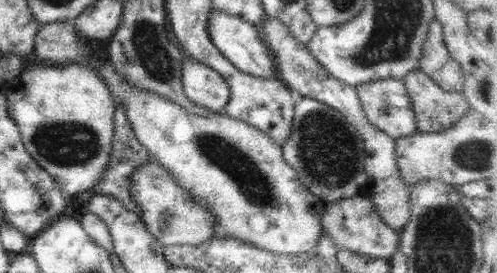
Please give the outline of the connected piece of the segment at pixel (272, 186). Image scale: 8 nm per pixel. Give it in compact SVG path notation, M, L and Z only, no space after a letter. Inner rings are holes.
M73 20L41 24L35 37L33 56L48 66L66 66L72 63L93 65L93 69L97 69L106 82L108 92L116 101L116 107L118 101L123 101L123 109L140 145L160 162L195 202L202 202L214 214L213 236L238 238L251 246L274 254L288 254L294 257L300 254L308 254L310 257L318 254L315 247L324 234L321 219L325 202L300 183L296 171L283 158L282 147L263 131L224 113L196 115L168 99L136 89L137 87L129 84L115 69L112 69L108 61L94 59L90 55L86 41L80 39L75 32Z

